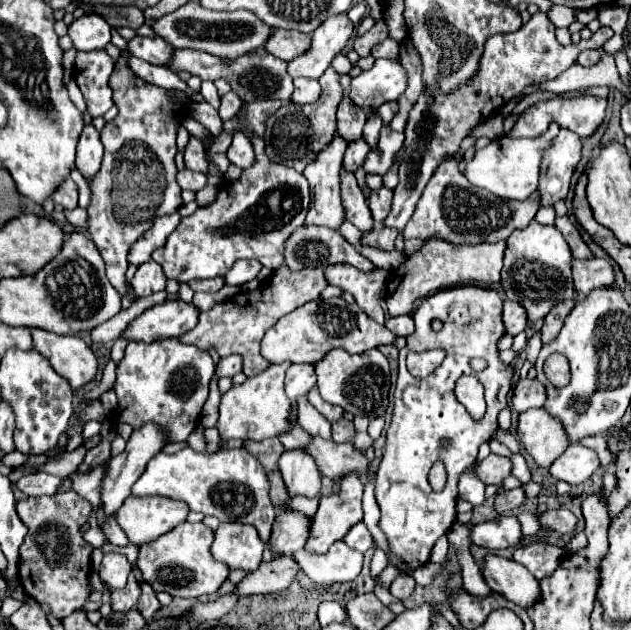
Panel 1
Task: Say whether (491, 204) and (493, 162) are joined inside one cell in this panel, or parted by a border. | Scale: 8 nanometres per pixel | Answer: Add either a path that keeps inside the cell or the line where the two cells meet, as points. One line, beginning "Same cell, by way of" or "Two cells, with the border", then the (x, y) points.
Two cells, with the border (464, 175), (470, 184), (486, 189), (488, 192), (493, 193), (493, 195), (505, 198), (506, 200), (526, 201), (537, 192)

